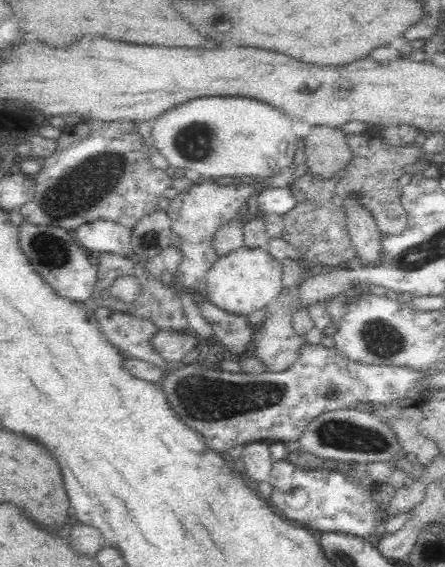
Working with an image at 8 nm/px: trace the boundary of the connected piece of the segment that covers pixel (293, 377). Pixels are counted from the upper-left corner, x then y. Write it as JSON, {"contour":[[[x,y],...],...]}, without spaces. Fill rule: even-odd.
{"contour":[[[307,343],[297,363],[281,373],[217,371],[217,365],[209,361],[167,371],[157,385],[177,419],[197,431],[209,451],[227,457],[229,449],[237,445],[295,443],[307,425],[327,411],[401,403],[405,395],[415,397],[415,385],[421,379],[425,379],[423,373],[405,367],[363,365],[347,359],[337,347],[327,349]]]}

